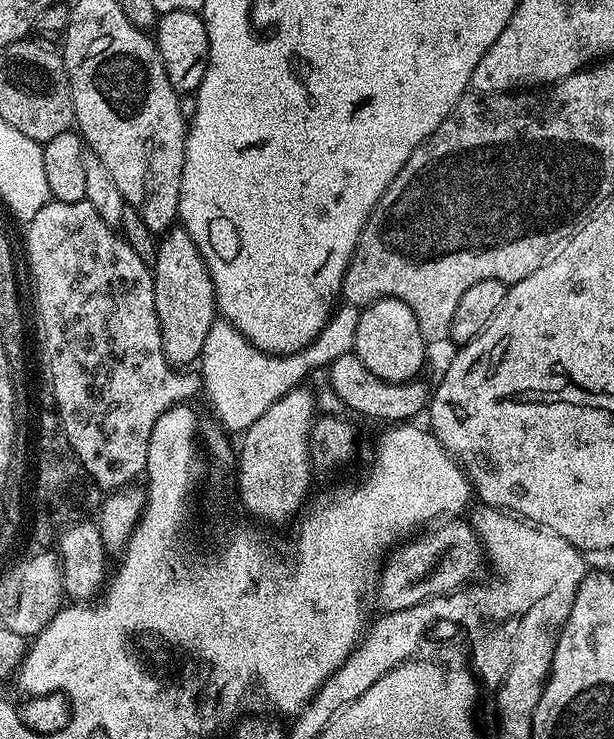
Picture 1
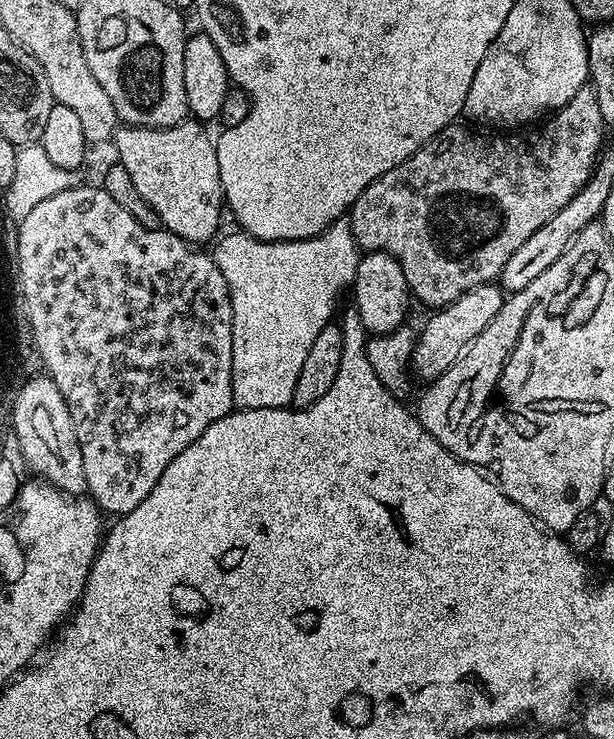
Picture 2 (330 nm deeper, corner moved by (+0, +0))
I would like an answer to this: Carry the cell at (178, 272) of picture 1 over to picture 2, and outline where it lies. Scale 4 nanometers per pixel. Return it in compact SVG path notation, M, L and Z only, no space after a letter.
M186 118L180 124L169 128L139 128L133 124L124 124L117 127L114 137L115 159L130 173L138 194L142 194L142 198L146 198L146 202L154 206L164 231L174 233L193 246L204 246L208 239L211 241L221 231L222 189L218 154L215 139L211 135L208 137L204 128L207 127L195 118Z

